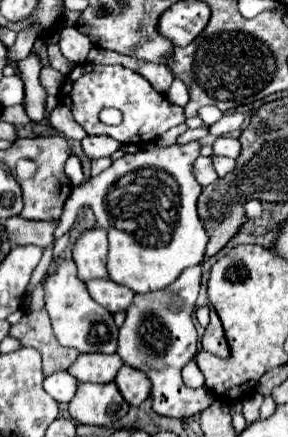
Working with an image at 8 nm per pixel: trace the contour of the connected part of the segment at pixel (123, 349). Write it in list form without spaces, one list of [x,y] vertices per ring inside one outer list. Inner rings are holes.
[[[185,268],[181,276],[163,288],[161,292],[149,292],[135,296],[127,310],[127,320],[119,328],[119,350],[117,354],[125,364],[145,372],[151,382],[153,410],[161,416],[187,420],[213,404],[215,396],[207,388],[187,388],[181,380],[181,368],[197,354],[197,330],[193,326],[195,300],[201,288],[201,268]]]

